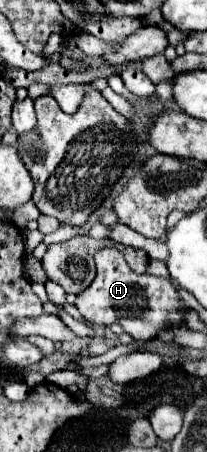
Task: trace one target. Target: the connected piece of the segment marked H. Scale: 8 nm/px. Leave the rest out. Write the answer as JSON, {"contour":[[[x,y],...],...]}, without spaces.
{"contour":[[[114,247],[100,249],[94,256],[94,262],[98,269],[96,279],[76,299],[76,307],[86,321],[100,325],[120,323],[124,333],[132,335],[134,341],[150,341],[162,329],[184,323],[186,303],[172,281],[148,273],[134,273],[124,261],[124,255]]]}

